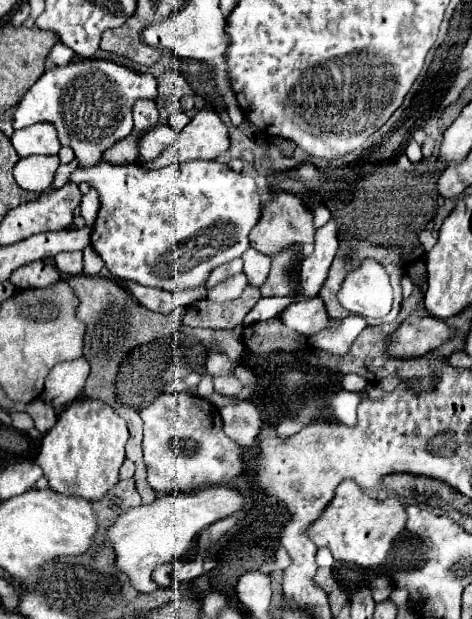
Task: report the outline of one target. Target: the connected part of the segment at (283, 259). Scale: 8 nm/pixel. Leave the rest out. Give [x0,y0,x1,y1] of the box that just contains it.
[260,250,298,296]

